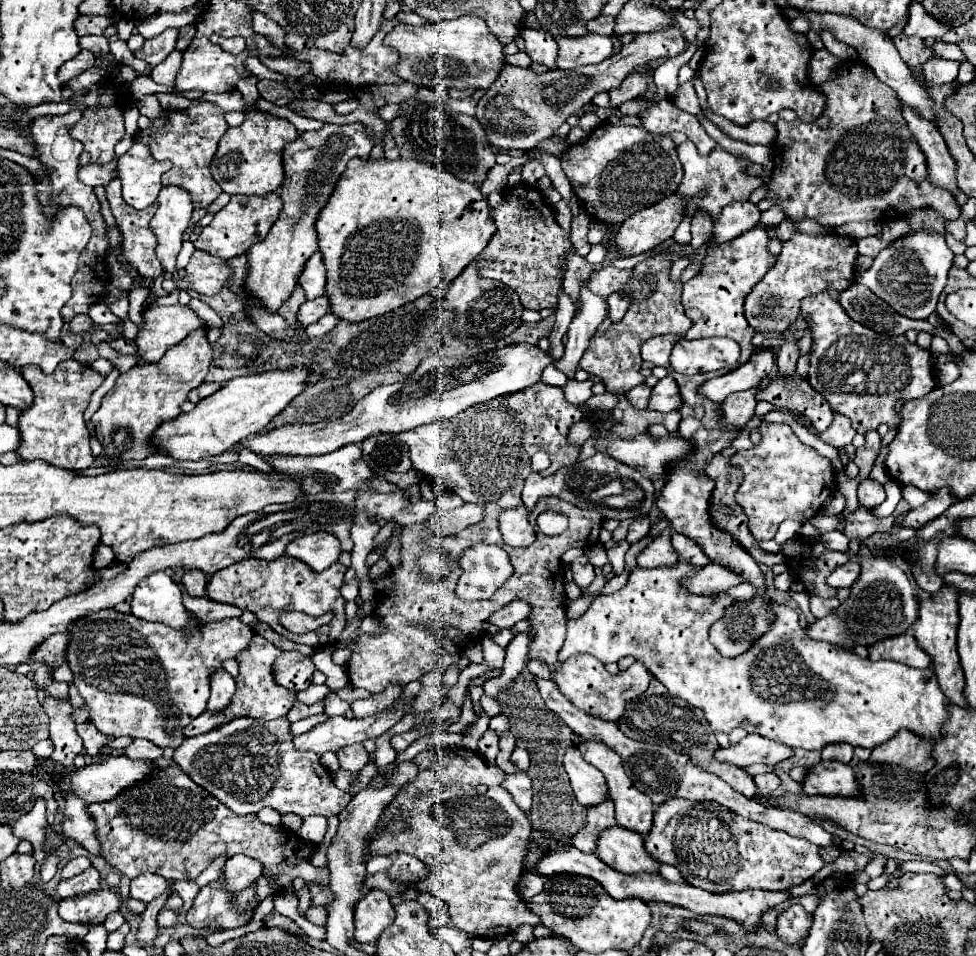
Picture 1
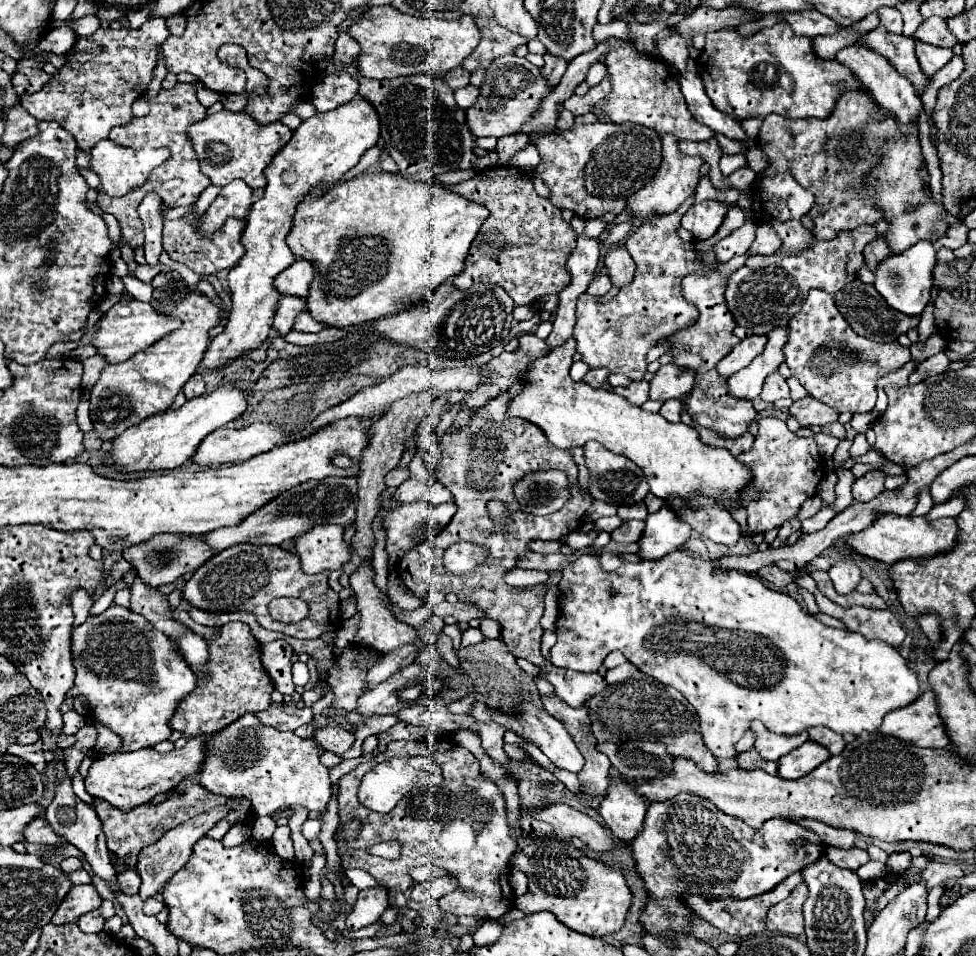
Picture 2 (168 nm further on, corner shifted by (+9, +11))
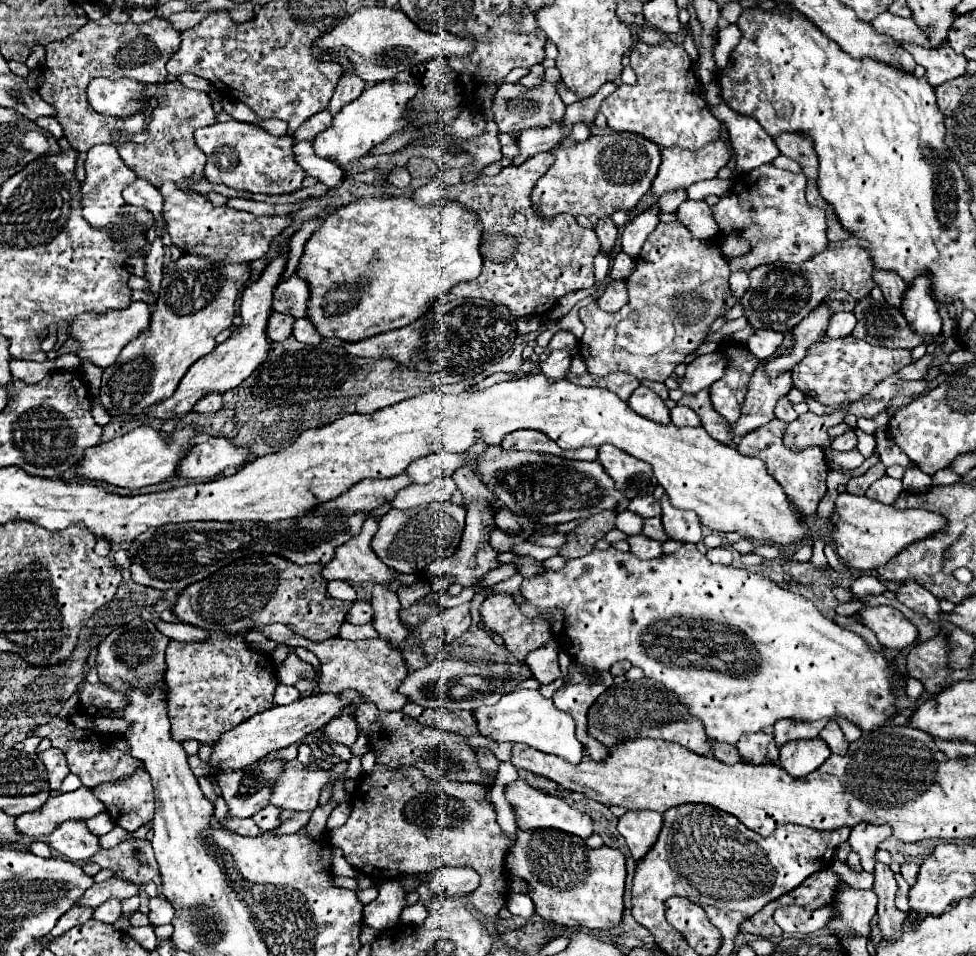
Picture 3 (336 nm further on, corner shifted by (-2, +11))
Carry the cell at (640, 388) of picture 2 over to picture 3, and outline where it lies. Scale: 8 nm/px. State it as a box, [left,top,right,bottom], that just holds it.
[628,387,670,423]

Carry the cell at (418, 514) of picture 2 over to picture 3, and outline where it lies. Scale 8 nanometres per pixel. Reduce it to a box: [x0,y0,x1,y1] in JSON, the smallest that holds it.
[370,503,466,573]

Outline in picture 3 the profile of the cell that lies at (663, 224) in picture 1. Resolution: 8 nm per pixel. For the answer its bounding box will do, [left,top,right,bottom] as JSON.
[652,137,730,197]

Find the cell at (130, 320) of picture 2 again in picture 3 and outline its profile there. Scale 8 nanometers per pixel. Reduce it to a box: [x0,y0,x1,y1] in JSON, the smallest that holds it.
[68,303,150,367]

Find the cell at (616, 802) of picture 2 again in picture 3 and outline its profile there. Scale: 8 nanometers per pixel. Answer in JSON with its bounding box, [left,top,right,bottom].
[618,811,662,861]

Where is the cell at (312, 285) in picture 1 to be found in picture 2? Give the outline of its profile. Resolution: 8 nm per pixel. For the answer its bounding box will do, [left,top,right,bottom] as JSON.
[275,259,315,297]

